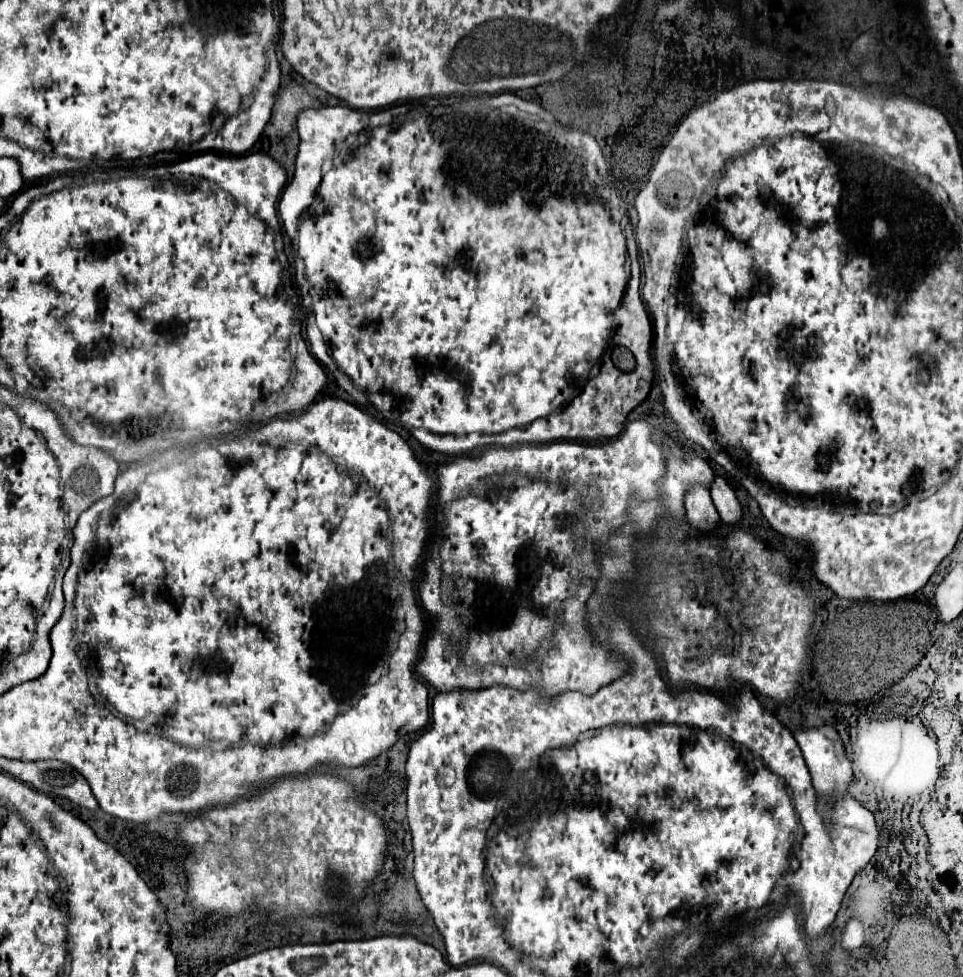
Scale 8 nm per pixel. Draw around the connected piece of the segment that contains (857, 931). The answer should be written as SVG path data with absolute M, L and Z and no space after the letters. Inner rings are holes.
M857 918L849 920L847 926L845 926L845 932L843 932L841 946L845 950L853 950L853 948L863 946L863 942L865 942L865 928L863 928L863 924Z

